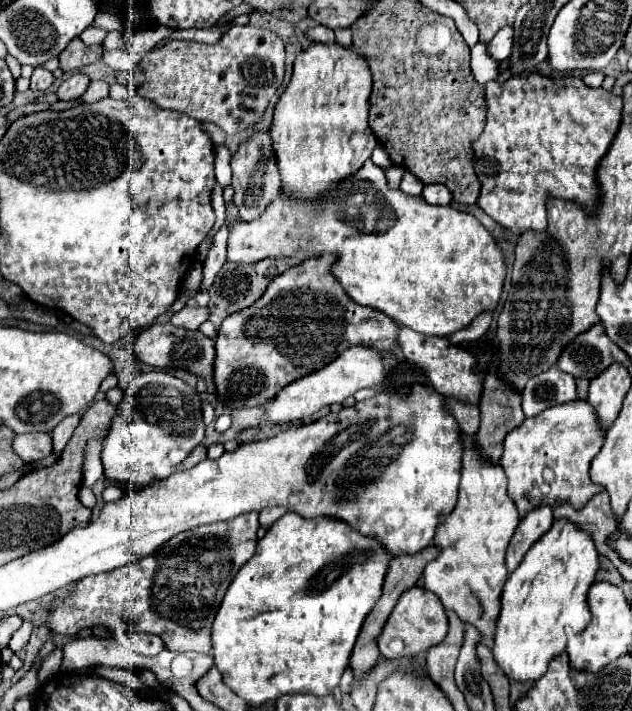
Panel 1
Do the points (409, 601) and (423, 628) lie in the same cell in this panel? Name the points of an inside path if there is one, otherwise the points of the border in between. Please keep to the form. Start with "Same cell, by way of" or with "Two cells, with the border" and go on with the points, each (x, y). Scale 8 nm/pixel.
Same cell, by way of (418, 613)

